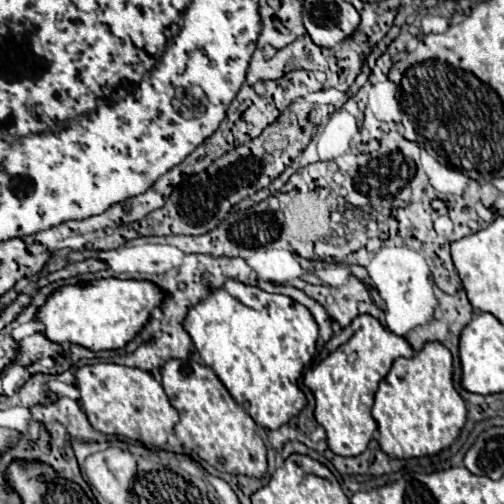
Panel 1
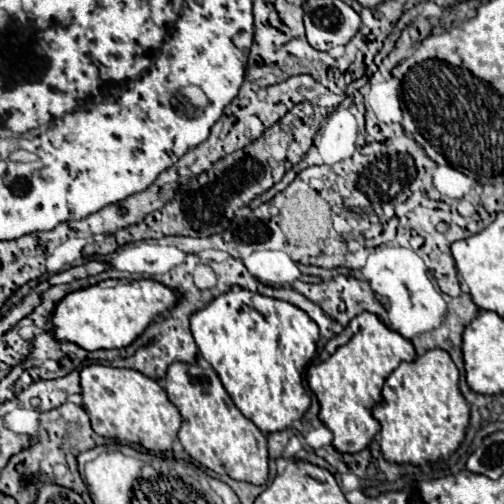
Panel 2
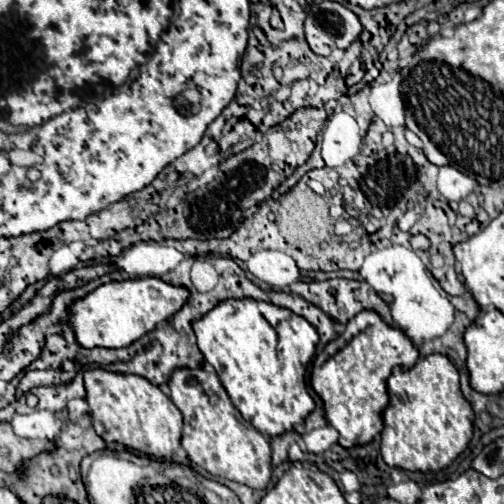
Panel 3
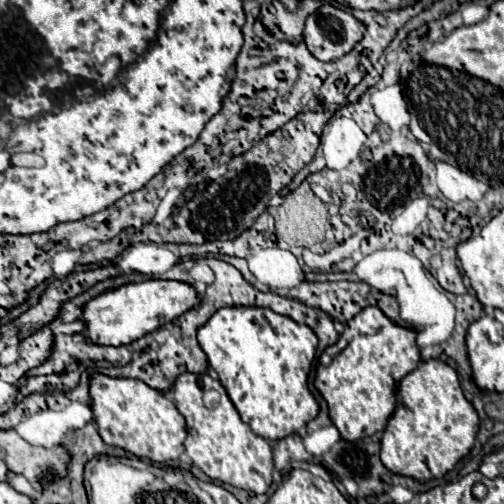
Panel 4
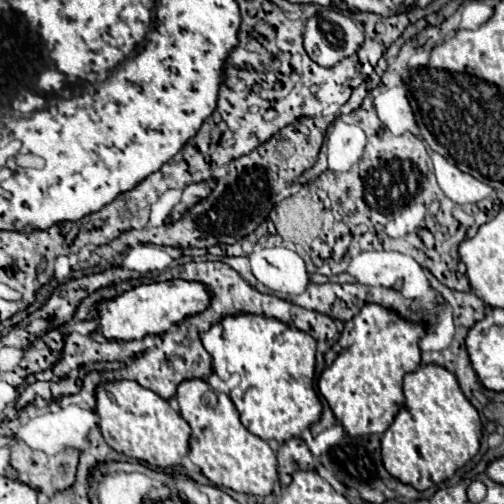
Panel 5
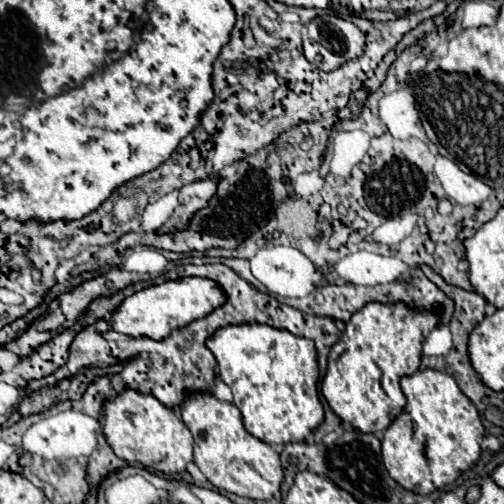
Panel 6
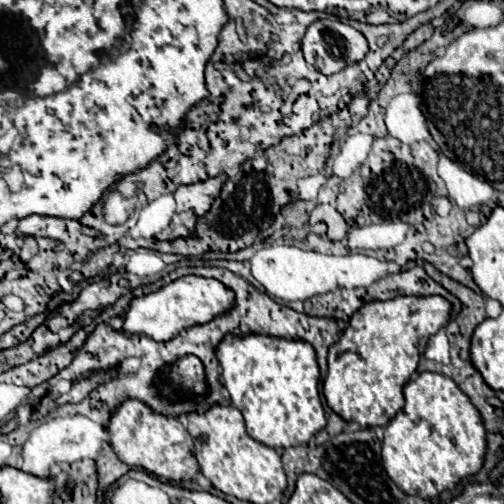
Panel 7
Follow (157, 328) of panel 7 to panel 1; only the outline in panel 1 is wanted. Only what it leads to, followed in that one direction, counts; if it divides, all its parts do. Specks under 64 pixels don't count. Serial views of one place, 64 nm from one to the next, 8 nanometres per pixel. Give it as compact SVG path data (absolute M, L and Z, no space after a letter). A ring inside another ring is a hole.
M94 280L92 284L64 286L56 290L38 312L44 334L52 342L80 344L92 352L124 348L148 322L150 312L160 306L164 292L152 282L140 280Z

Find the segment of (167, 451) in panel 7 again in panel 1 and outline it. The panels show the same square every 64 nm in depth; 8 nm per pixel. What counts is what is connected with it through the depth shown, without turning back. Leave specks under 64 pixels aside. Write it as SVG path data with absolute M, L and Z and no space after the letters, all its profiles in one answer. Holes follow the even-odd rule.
M92 364L82 366L76 372L76 386L82 394L80 404L94 430L102 434L116 434L122 438L138 440L146 448L160 448L166 444L168 434L178 424L178 412L168 402L162 384L140 368L128 368L118 364Z

